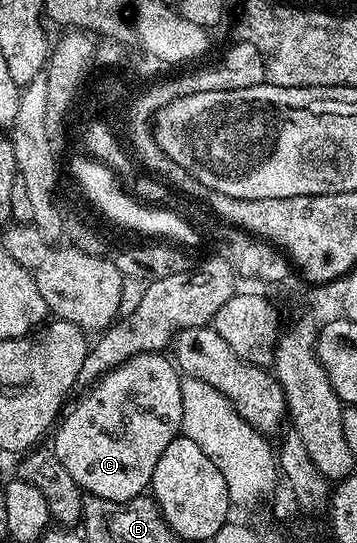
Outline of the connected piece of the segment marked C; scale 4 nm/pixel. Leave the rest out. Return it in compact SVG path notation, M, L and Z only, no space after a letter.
M166 354L134 355L117 369L108 371L71 412L58 420L54 428L55 443L53 450L57 461L65 465L69 477L77 481L77 485L87 495L96 495L105 501L128 503L150 488L153 469L157 469L157 461L161 461L161 453L169 441L180 434L183 426L181 413L181 372Z

